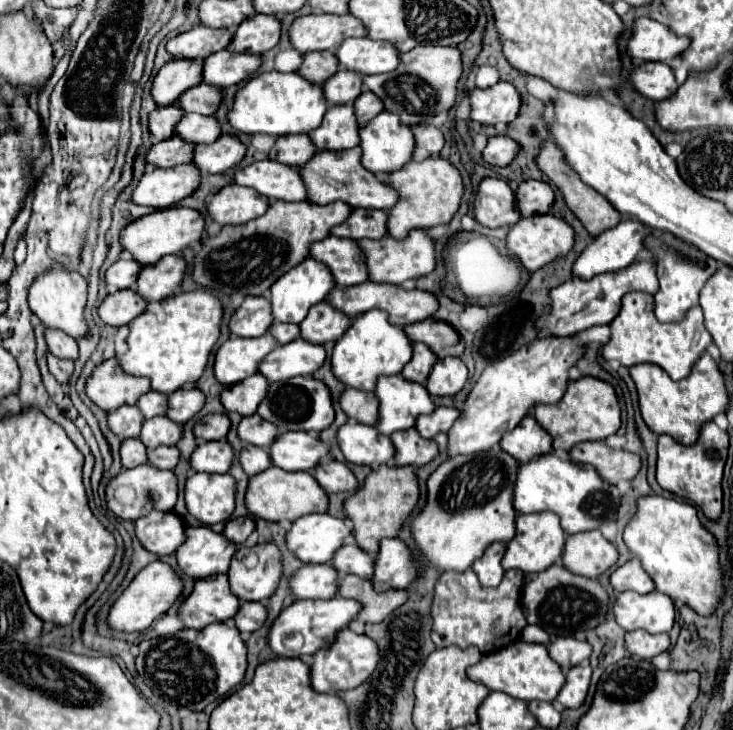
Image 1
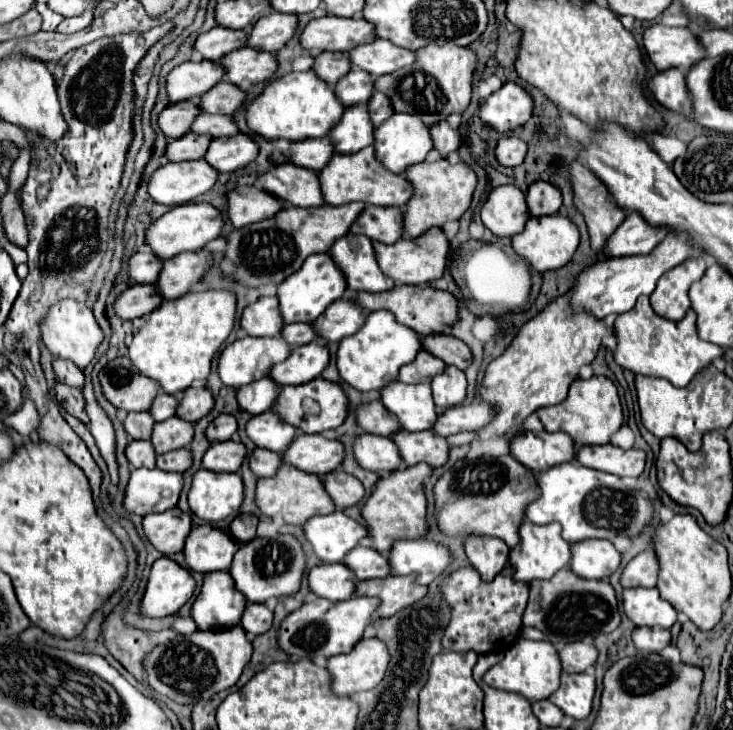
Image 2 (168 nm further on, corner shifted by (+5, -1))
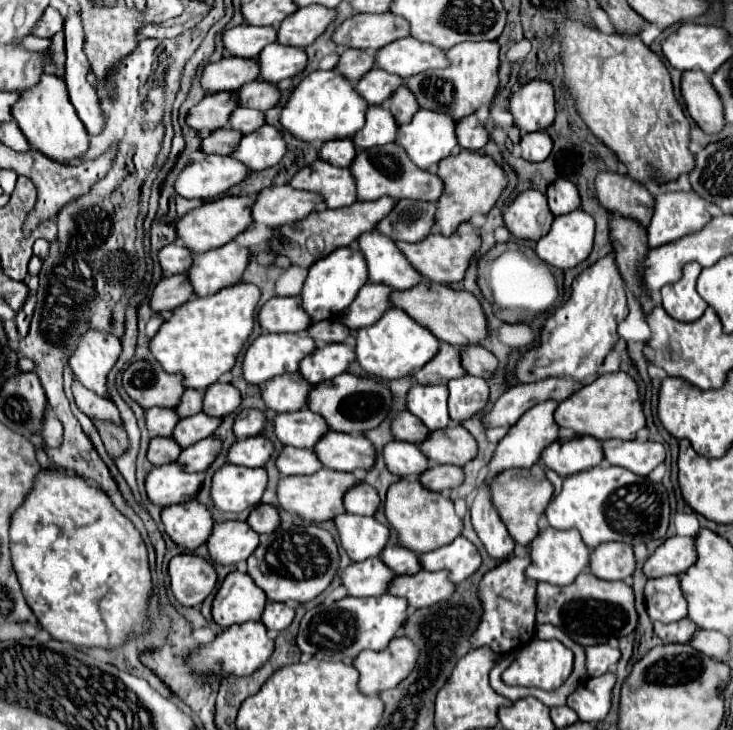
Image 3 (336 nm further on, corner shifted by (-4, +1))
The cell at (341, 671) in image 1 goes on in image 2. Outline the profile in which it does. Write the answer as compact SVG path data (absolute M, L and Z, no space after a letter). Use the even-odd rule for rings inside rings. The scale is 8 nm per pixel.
M360 639L356 649L330 657L326 669L330 673L330 689L338 697L376 687L388 667L390 655L380 639Z

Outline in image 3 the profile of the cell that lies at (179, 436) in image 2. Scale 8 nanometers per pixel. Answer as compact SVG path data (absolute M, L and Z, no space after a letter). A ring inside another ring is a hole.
M197 413L197 415L185 417L179 421L179 425L173 431L173 439L185 449L185 447L213 435L219 425L221 425L221 419L209 417L207 413Z

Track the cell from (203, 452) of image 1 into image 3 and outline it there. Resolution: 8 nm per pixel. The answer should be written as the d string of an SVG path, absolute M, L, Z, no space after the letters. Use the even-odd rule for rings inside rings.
M255 435L255 437L247 437L243 441L235 441L233 447L229 449L229 463L233 465L243 465L243 467L263 467L269 457L273 455L275 447L273 443L263 437L263 435Z

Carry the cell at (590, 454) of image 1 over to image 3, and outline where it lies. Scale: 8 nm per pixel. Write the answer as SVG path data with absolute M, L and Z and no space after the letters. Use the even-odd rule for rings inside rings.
M609 439L603 443L605 461L609 465L625 467L637 475L649 475L665 461L665 447L655 441L621 441Z

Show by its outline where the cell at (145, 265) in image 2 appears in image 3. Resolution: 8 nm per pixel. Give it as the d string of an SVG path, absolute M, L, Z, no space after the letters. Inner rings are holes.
M175 241L159 251L159 263L165 275L185 273L185 269L189 269L193 263L193 251L187 249L181 241Z

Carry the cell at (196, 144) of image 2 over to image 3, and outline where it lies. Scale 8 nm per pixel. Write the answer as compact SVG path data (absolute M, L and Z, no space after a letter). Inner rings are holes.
M223 127L213 131L209 137L203 139L203 151L209 153L217 153L217 155L231 155L233 149L237 149L237 141L241 141L241 133L237 133L235 129Z

